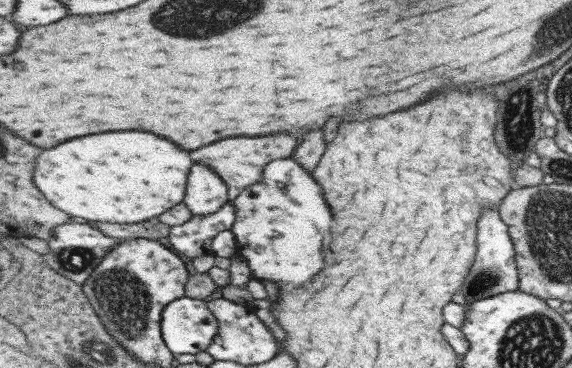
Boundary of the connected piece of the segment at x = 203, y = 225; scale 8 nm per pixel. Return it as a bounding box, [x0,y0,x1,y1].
[170,201,237,259]

